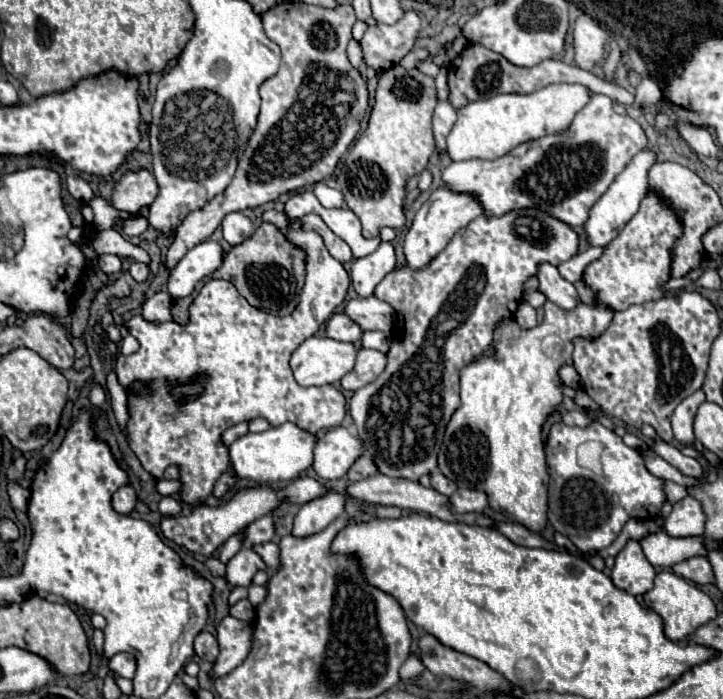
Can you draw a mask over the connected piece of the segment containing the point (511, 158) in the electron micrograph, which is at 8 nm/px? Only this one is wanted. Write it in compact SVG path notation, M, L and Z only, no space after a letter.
M594 94L568 130L524 142L498 160L452 162L442 172L442 182L452 192L474 196L482 204L486 218L538 206L548 216L578 228L588 220L594 202L648 142L640 124L630 116L616 114L612 104L608 96Z

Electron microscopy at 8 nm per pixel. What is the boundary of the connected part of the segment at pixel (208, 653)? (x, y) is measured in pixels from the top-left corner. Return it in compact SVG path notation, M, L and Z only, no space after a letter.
M202 630L194 638L194 652L196 652L198 658L208 660L208 662L214 662L218 658L218 642L216 642L216 638L210 632Z

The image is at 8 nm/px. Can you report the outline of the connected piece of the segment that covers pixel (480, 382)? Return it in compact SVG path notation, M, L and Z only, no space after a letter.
M554 302L544 304L544 322L538 328L522 330L516 322L500 322L494 332L496 354L492 358L480 358L460 372L460 398L462 406L454 412L442 448L438 452L438 468L448 478L454 480L458 488L484 490L488 504L494 512L508 514L514 522L526 526L530 532L542 532L546 528L546 494L548 494L548 468L542 442L542 424L550 412L562 404L562 388L558 378L558 368L562 364L572 364L572 338L600 336L612 322L614 312L598 304L578 304L578 308L566 312Z

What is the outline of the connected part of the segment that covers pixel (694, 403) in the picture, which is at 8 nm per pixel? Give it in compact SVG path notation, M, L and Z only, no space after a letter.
M698 390L692 396L688 396L686 400L682 400L672 414L672 432L674 432L676 442L680 442L682 446L690 446L696 440L694 430L692 430L692 422L694 422L694 414L696 414L698 406L704 400L706 400L704 392Z

